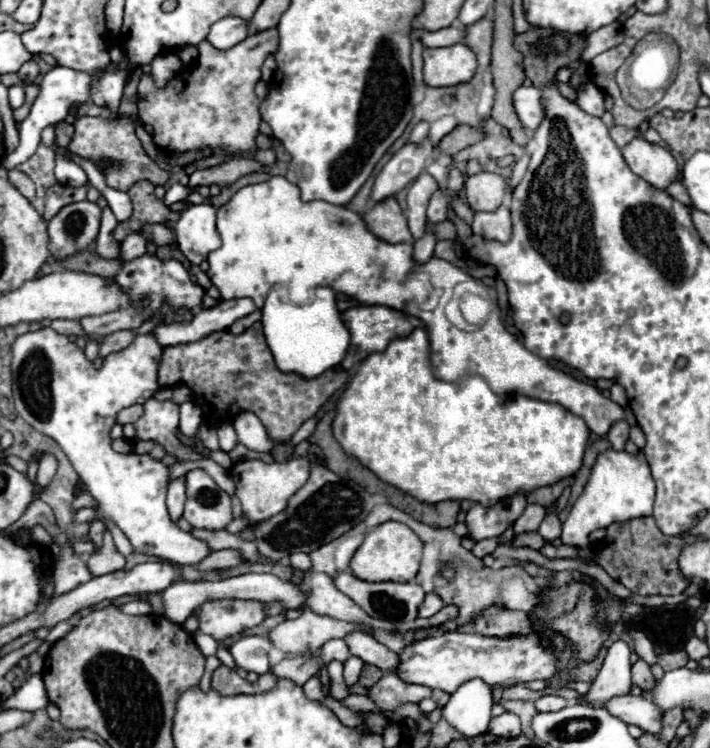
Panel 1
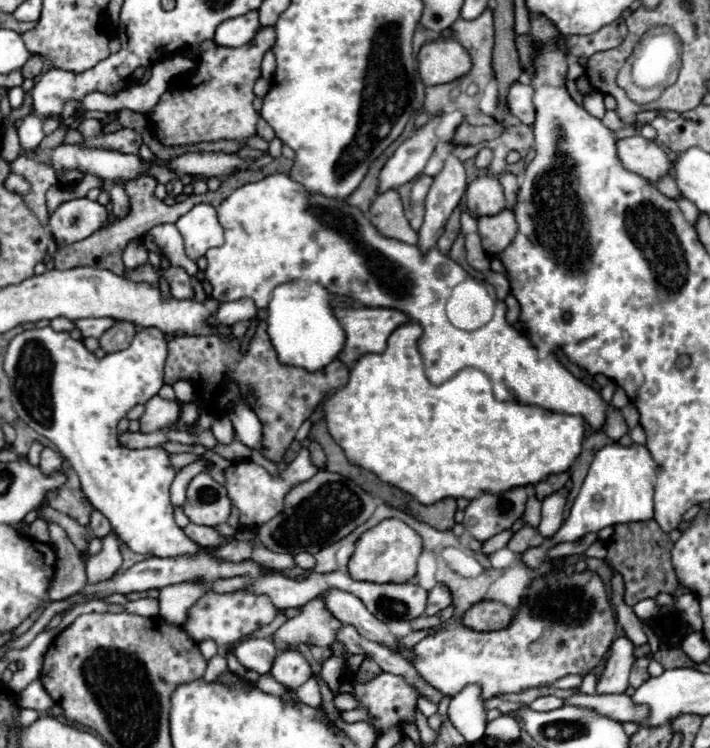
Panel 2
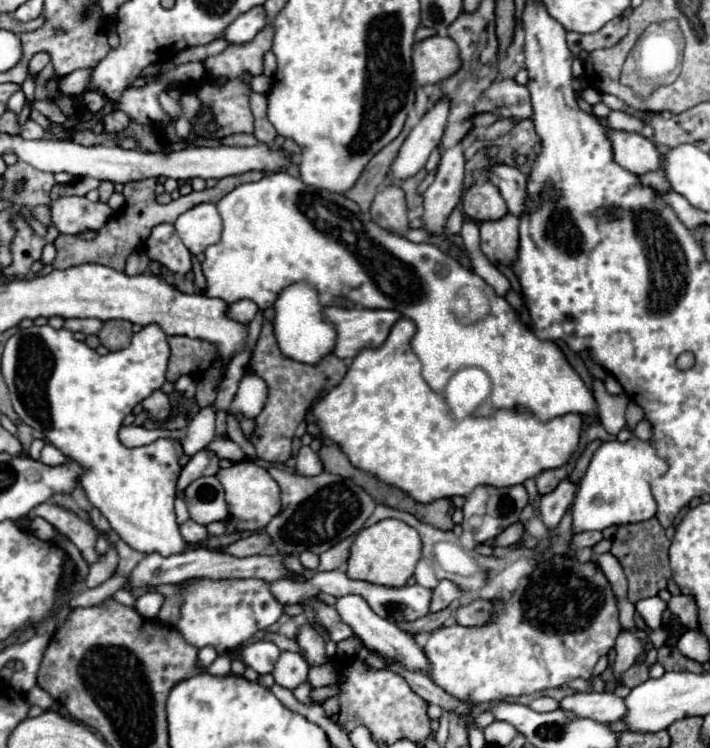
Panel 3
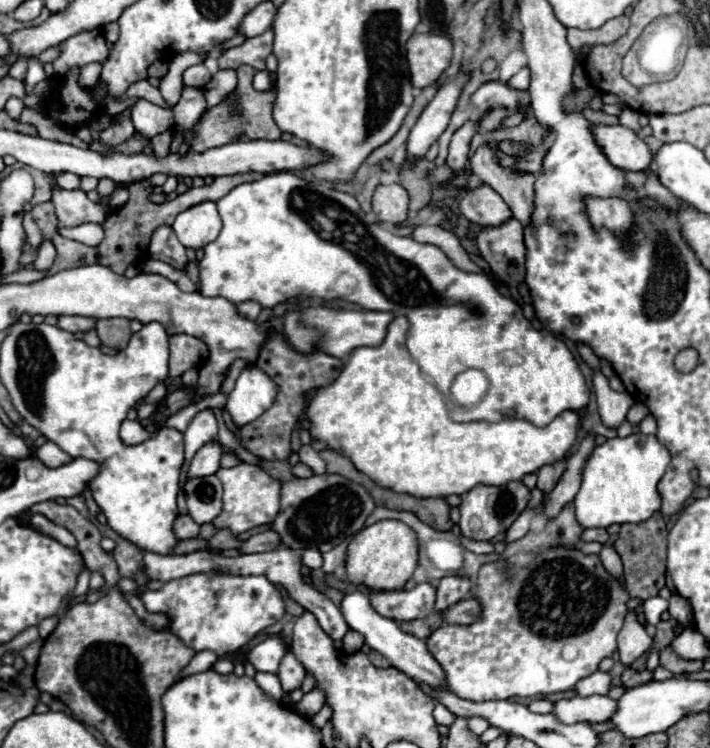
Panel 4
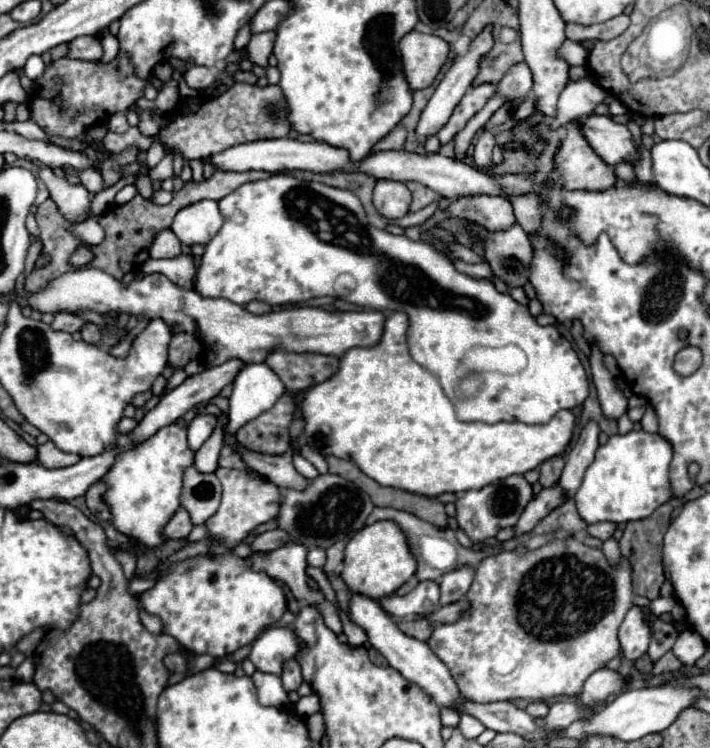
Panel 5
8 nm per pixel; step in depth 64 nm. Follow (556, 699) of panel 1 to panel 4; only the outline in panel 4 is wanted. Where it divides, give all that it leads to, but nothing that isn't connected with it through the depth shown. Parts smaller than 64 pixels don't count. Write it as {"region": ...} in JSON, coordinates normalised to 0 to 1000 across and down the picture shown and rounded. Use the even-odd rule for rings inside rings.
{"region":[[[758,933],[758,936],[749,936],[749,941],[744,944],[749,952],[758,952],[758,955],[772,955],[780,949],[780,941],[769,933]]]}

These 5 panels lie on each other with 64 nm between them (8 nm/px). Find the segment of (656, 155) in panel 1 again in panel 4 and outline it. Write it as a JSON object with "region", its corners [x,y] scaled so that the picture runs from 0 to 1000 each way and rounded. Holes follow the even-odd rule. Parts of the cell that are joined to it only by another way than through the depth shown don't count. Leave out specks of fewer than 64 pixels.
{"region":[[[837,168],[837,182],[868,225],[896,230],[918,219],[921,206],[907,184],[882,168]]]}

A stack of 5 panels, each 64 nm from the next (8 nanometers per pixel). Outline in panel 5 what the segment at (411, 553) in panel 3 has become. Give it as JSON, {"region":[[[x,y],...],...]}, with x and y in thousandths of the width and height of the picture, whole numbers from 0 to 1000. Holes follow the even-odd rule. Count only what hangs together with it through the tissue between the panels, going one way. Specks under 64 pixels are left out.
{"region":[[[538,695],[501,711],[499,719],[487,727],[482,762],[482,773],[493,791],[507,791],[513,797],[524,797],[527,802],[555,794],[586,765],[586,746],[572,719],[575,717],[569,709],[552,695]]]}

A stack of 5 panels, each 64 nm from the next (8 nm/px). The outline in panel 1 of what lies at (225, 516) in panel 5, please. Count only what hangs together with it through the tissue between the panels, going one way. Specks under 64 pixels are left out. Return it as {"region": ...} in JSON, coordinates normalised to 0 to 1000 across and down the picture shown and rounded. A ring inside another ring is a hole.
{"region":[[[366,612],[338,615],[324,626],[324,636],[332,644],[332,663],[341,671],[341,684],[349,693],[349,698],[358,703],[366,695],[377,695],[380,690],[397,684],[406,668],[431,647],[434,615],[431,612],[420,612],[420,615],[406,612],[400,618],[372,618]],[[341,623],[349,623],[349,628],[341,628]]]}

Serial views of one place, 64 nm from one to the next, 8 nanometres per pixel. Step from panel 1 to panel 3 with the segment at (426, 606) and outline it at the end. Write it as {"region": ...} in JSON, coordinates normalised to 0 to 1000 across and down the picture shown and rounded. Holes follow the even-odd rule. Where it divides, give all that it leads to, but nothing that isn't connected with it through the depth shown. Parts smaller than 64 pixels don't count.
{"region":[[[620,775],[617,783],[608,789],[606,818],[620,818],[623,813],[631,813],[648,797],[651,797],[651,791],[642,786],[642,781],[637,781],[634,775]]]}

